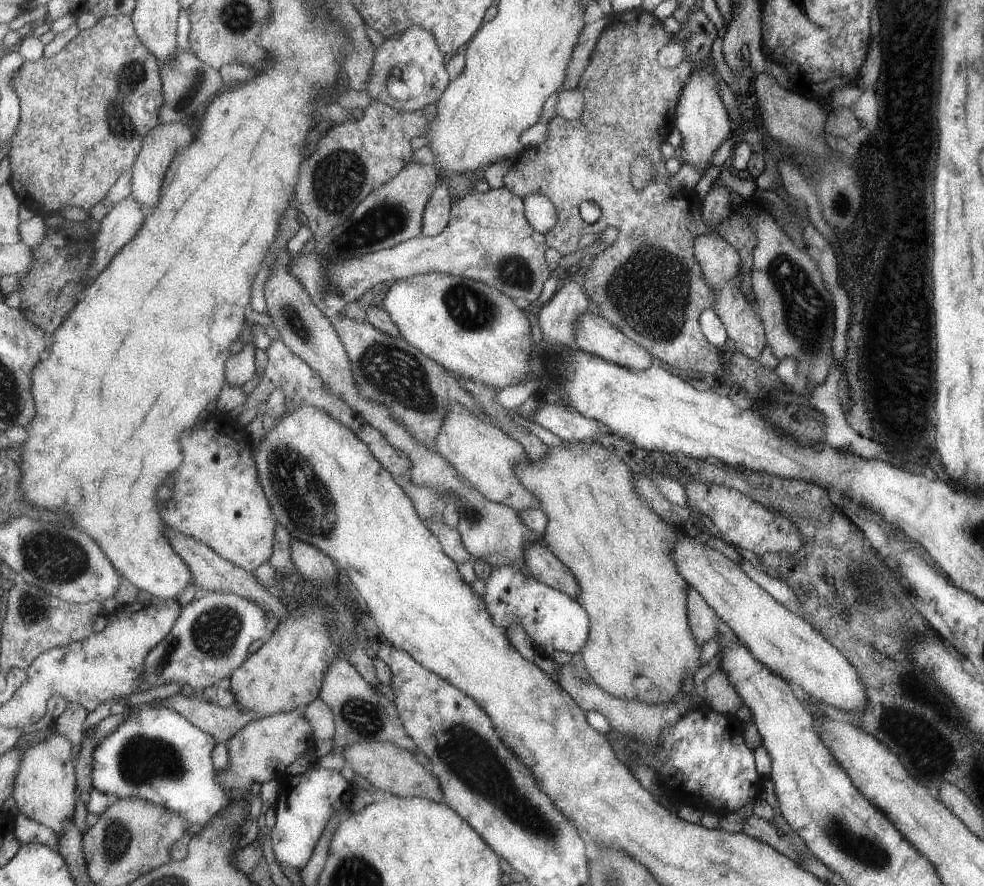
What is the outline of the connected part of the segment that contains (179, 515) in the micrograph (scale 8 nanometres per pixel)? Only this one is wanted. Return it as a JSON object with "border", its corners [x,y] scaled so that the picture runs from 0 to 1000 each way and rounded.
{"border":[[[208,467],[198,479],[198,483],[188,483],[180,497],[184,501],[186,524],[176,533],[178,549],[174,553],[174,564],[162,567],[164,585],[172,596],[208,612],[210,616],[221,621],[221,625],[257,648],[267,634],[275,632],[275,628],[279,625],[279,598],[284,585],[275,571],[269,549],[265,546],[261,508],[253,494],[251,483],[243,481],[241,472]]]}

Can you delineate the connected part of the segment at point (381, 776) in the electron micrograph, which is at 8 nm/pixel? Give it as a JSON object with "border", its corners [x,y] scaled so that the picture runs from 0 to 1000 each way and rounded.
{"border":[[[367,837],[357,842],[349,853],[365,876],[369,876],[379,889],[385,889],[391,896],[401,896],[408,901],[434,901],[442,905],[452,903],[450,885],[440,874],[440,869],[436,871],[428,860],[424,860],[418,847],[412,847],[399,837]]]}

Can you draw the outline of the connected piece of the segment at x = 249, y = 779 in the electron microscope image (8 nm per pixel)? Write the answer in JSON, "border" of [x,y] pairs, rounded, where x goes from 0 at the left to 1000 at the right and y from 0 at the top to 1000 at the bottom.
{"border":[[[306,797],[294,806],[277,806],[277,808],[261,810],[231,837],[233,869],[223,871],[223,880],[233,889],[239,903],[243,903],[247,894],[253,894],[259,883],[267,885],[284,878],[286,869],[290,871],[300,858],[308,856],[312,849],[318,849],[320,822],[310,808],[310,804],[312,797]]]}

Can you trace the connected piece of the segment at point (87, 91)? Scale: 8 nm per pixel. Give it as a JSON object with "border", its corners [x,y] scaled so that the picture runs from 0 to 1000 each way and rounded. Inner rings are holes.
{"border":[[[109,18],[92,34],[80,36],[80,41],[74,43],[60,61],[38,70],[27,68],[13,88],[15,104],[21,111],[23,131],[9,169],[9,178],[13,183],[11,208],[17,214],[21,230],[40,244],[54,239],[62,242],[68,233],[80,233],[92,239],[103,226],[107,226],[119,203],[137,187],[145,172],[147,156],[164,140],[164,122],[168,120],[168,90],[164,79],[166,74],[160,63],[139,41],[135,18]],[[117,115],[125,131],[131,131],[133,138],[131,133],[117,133]],[[129,144],[135,144],[141,153],[131,153]]]}

